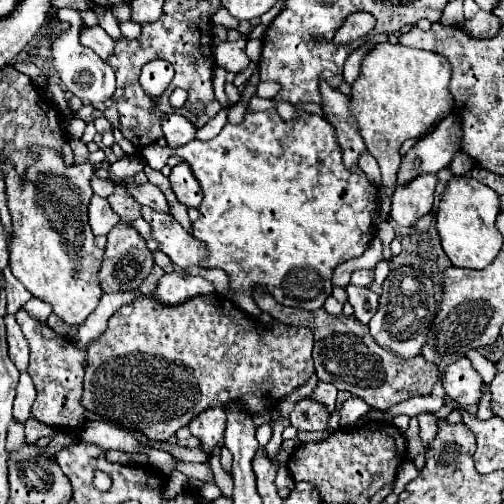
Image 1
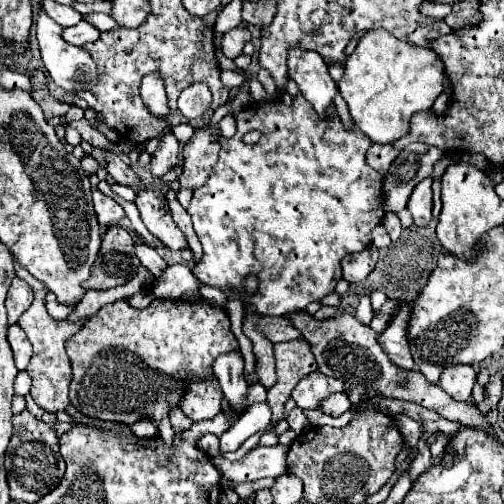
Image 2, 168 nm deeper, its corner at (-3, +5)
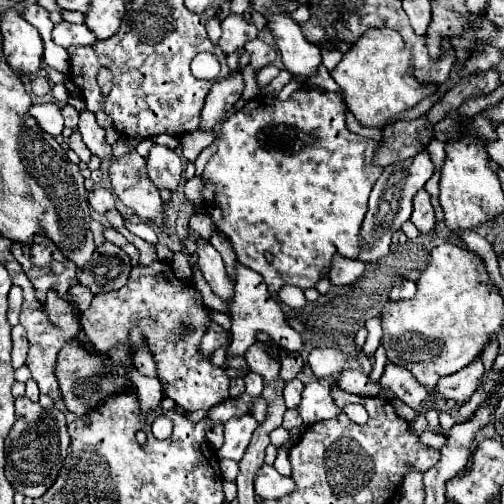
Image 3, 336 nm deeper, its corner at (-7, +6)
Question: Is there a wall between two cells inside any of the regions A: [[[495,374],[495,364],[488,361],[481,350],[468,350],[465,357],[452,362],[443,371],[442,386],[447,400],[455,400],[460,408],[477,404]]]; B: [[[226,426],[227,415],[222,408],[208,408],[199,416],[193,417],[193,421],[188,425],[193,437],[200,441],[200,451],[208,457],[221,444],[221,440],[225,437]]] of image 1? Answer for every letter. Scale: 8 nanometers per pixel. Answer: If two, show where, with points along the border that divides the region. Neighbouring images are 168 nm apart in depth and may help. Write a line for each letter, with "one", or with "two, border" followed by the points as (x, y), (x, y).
A: two, border (465, 357), (470, 360), (485, 387)
B: one

